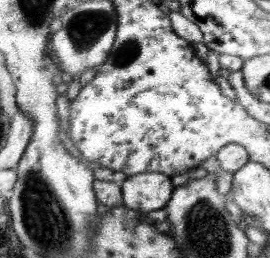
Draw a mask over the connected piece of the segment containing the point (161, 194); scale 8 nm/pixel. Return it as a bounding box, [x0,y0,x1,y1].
[120,172,175,213]

